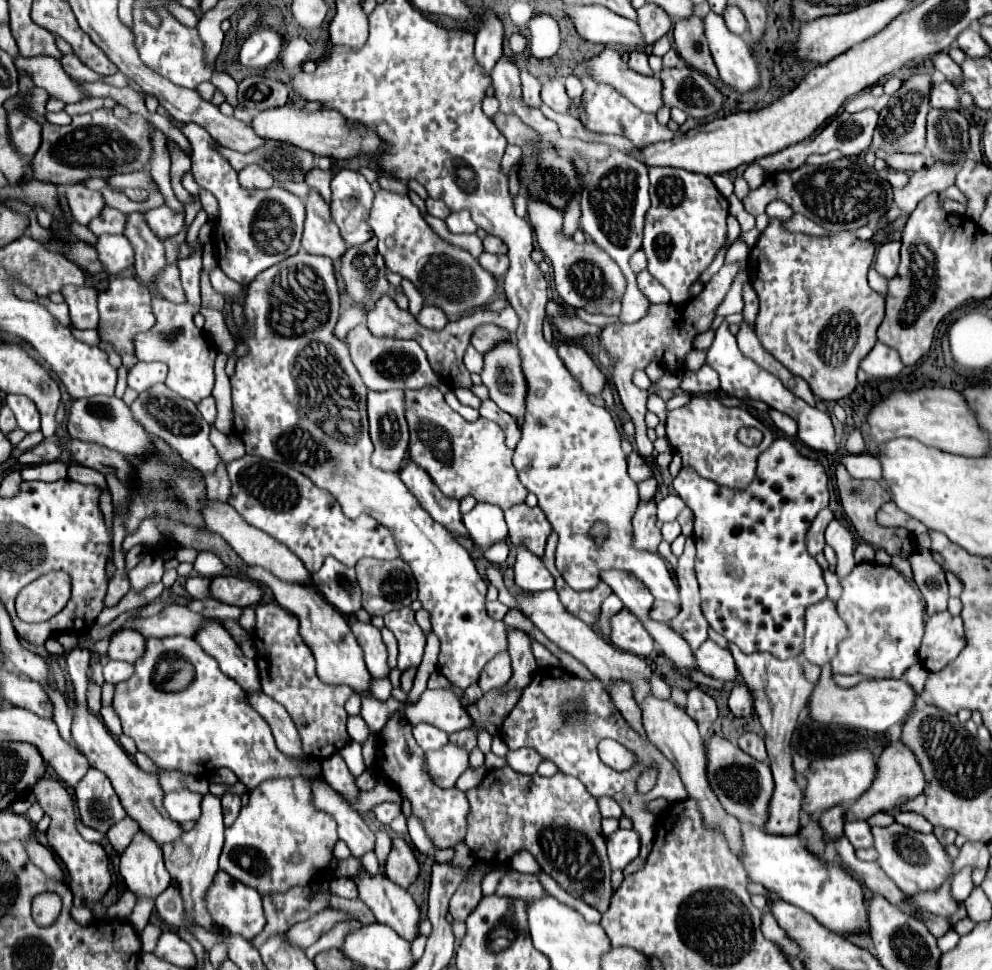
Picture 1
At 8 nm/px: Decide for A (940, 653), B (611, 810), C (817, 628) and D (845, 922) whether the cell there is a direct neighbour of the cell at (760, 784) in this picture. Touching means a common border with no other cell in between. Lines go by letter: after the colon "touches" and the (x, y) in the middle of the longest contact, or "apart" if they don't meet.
A: apart
B: apart
C: apart
D: touches (752, 824)

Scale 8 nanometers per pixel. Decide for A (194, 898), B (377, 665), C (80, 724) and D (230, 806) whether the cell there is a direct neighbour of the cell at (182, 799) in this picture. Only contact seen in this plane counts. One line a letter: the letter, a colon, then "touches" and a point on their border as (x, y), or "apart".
A: touches (200, 808)
B: apart
C: touches (167, 811)
D: apart

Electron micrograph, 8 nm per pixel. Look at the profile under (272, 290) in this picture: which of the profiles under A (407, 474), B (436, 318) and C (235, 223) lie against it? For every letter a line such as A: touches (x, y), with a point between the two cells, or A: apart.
A: touches (421, 504)
B: apart
C: touches (271, 266)

